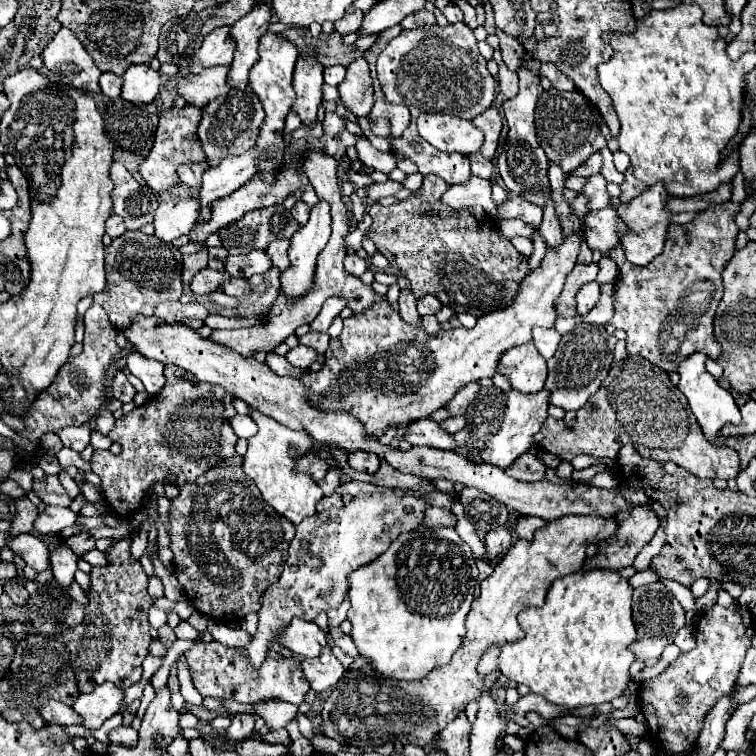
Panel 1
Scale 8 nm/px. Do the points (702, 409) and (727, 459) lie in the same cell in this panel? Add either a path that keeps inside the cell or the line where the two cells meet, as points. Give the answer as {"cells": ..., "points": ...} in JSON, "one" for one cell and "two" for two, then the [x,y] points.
{"cells":"two","points":[[693,415],[696,417],[696,420],[700,425],[701,431],[704,433],[704,438],[706,438],[708,442],[711,442],[713,444]]}

